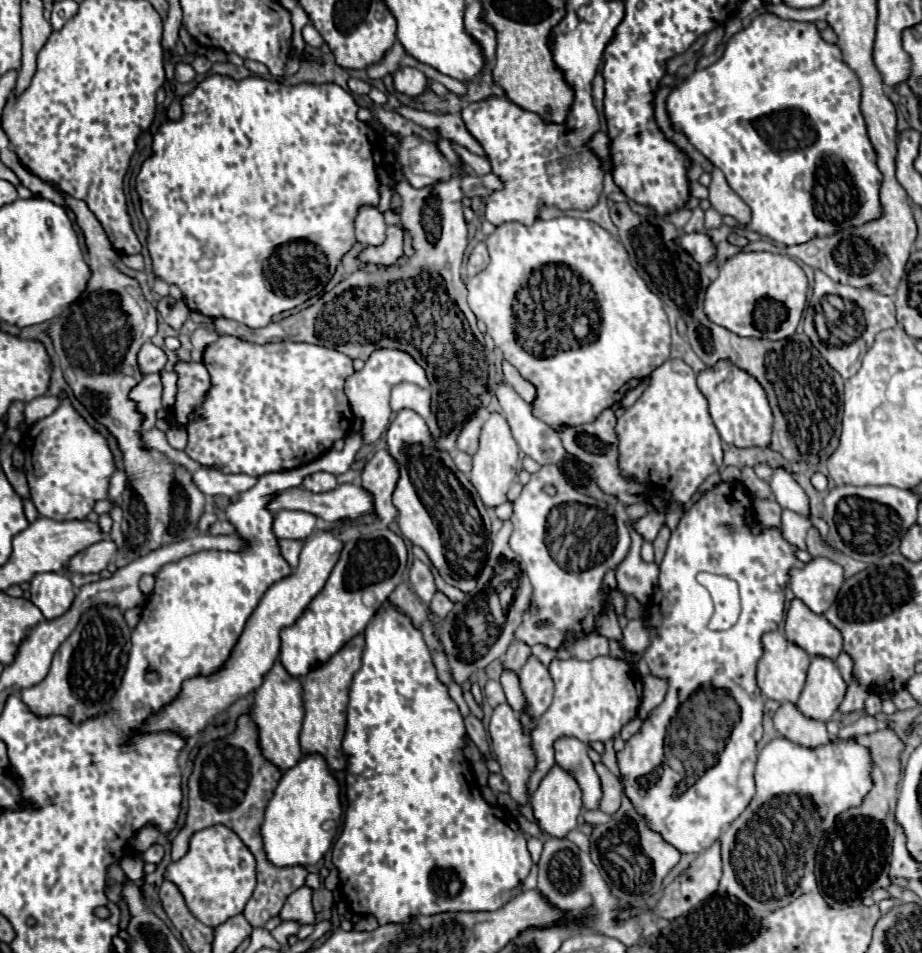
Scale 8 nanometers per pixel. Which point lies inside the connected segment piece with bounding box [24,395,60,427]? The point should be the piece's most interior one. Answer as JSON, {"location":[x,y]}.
{"location":[39,408]}

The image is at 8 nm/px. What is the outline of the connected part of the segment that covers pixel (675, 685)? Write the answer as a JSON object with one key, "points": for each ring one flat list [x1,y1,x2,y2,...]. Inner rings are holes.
{"points":[[720,483,712,491,706,491,684,513,678,527,672,531,664,561,660,565,658,593,654,595,654,601,650,601,644,607,644,625,650,633,650,645,642,653,642,659,648,663,652,675,658,675,660,679,668,681,668,691,662,705,656,707,656,711,652,711,652,719,646,719,642,729,626,741,624,751,618,753,618,765,624,777,624,791,634,803,634,807,648,819,648,825,654,831,658,831,680,853,706,851,714,841,718,841,722,829,726,829,734,819,740,817,740,813,748,807,750,799,754,797,756,743,762,737,764,707,764,697,756,685,756,659,760,659,762,653,760,639,766,631,776,631,784,619,784,589,790,581,790,569,804,567,804,563,796,557,798,547,788,543,778,527,766,527,758,535,752,533,756,521,752,519,750,507,752,497,738,483],[700,571,728,575,734,581,738,581,742,613,738,623,728,631,708,629,712,607,710,593,696,581,696,575],[652,771,656,775,654,783,650,779,644,781,646,773]]}

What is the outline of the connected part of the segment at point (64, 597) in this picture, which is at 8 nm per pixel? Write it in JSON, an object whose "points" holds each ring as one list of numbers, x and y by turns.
{"points":[[40,573,30,581,30,601,42,611,44,619,52,621,72,605,72,581,62,573]]}

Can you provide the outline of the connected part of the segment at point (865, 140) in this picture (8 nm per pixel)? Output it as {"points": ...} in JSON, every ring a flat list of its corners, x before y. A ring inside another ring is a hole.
{"points":[[762,13,758,17,752,19,752,23,738,31,736,35,732,35,726,43,724,55,710,67,706,69,698,69,694,71,690,77,686,77,666,99,666,109,668,109,668,117,672,123,672,129,676,133,684,133,688,137,688,141,708,159,712,161,712,165,716,165,728,185,742,197,742,201,752,209,752,223,748,225,748,229,758,231,766,237,770,237,776,243,784,243,784,245,804,245,808,241,812,241,814,237,832,237,834,231,838,229,846,229,846,227,860,227,868,221,880,219,882,217,882,203,878,197,880,191,880,183,882,183,882,173,876,165,876,151,874,145,870,143,868,131,866,131,866,123,860,111,860,81,856,77,856,73,844,63,842,59,842,51,838,45,826,43,816,25,814,23,800,23,800,21,786,21,780,19,772,13],[802,179,802,187,794,187,794,181]]}

